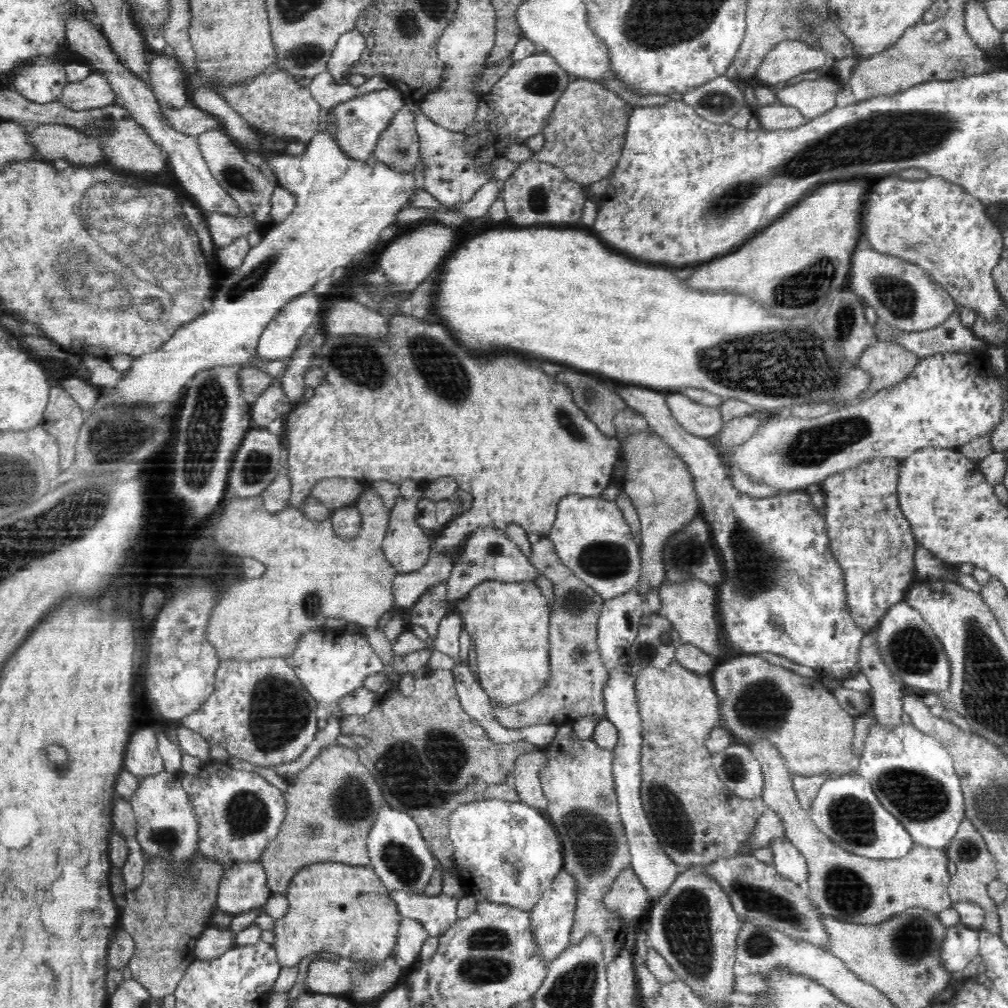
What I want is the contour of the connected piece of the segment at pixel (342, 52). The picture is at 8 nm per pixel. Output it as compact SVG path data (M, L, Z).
M352 30L345 33L336 44L335 51L332 52L332 59L327 71L332 75L334 83L338 85L349 85L348 68L354 62L360 60L362 53L367 48L366 36L360 35L358 31Z

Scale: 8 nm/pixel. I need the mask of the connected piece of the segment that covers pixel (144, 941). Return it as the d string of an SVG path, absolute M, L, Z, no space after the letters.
M146 855L145 859L140 886L125 893L122 928L135 942L134 954L128 964L132 979L157 1000L174 994L187 968L197 959L195 944L203 930L211 925L224 866L201 857L179 865L164 857Z

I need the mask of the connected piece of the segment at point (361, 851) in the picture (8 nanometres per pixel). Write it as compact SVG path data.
M330 746L306 770L288 778L286 822L263 852L259 862L268 877L271 894L284 893L297 870L315 862L342 862L370 866L367 836L386 804L379 784L353 747Z

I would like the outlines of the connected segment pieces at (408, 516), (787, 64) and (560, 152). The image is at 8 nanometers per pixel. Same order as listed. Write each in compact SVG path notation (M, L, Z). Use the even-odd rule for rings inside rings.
M402 480L399 485L399 496L396 504L389 512L390 520L383 541L385 558L393 566L394 571L401 575L410 575L427 566L428 558L432 554L432 536L426 534L426 530L416 523L418 504L422 500L424 484L416 480Z
M784 41L760 63L756 83L779 87L803 72L821 69L827 63L824 51L801 41Z
M577 79L555 102L547 126L541 132L546 146L535 153L534 159L553 164L583 186L607 178L624 151L625 132L634 109L600 82Z

